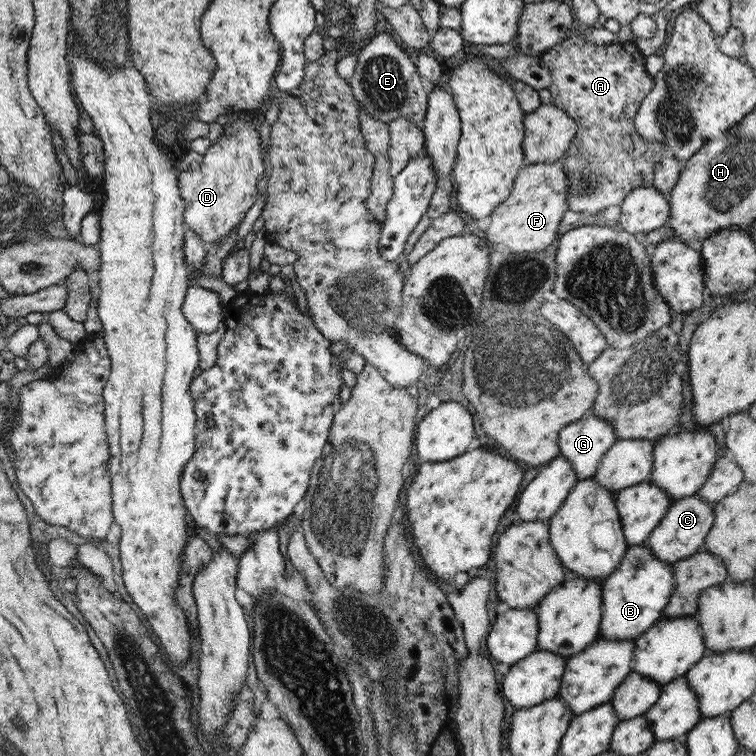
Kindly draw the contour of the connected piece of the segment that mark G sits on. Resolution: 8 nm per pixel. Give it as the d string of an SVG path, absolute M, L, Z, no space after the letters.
M590 413L559 431L559 452L572 466L576 480L591 478L601 457L616 441L613 425Z

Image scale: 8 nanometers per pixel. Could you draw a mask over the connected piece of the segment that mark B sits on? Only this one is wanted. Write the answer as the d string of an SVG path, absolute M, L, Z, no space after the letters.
M645 544L628 546L620 563L601 582L601 614L597 633L607 640L635 640L663 616L674 584L671 564L653 556Z

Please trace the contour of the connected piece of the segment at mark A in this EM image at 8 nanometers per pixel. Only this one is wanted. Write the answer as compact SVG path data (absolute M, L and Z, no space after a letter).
M575 34L551 46L541 53L539 58L550 70L552 76L547 88L550 92L550 103L565 111L578 126L566 150L566 155L562 158L563 168L568 178L566 192L568 210L594 214L607 206L620 204L625 195L634 188L651 186L654 164L662 157L663 150L661 144L644 141L634 127L634 118L640 102L654 85L652 76L644 69L644 56L635 42L594 45L586 43Z

